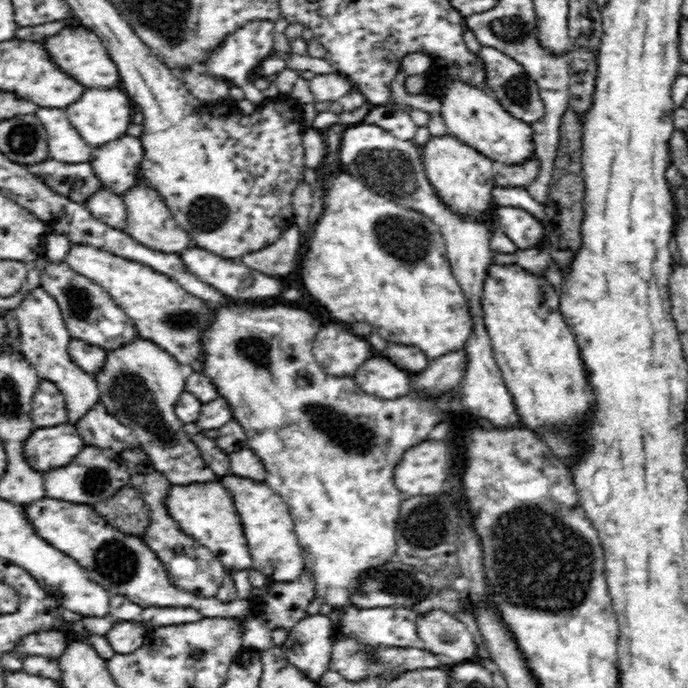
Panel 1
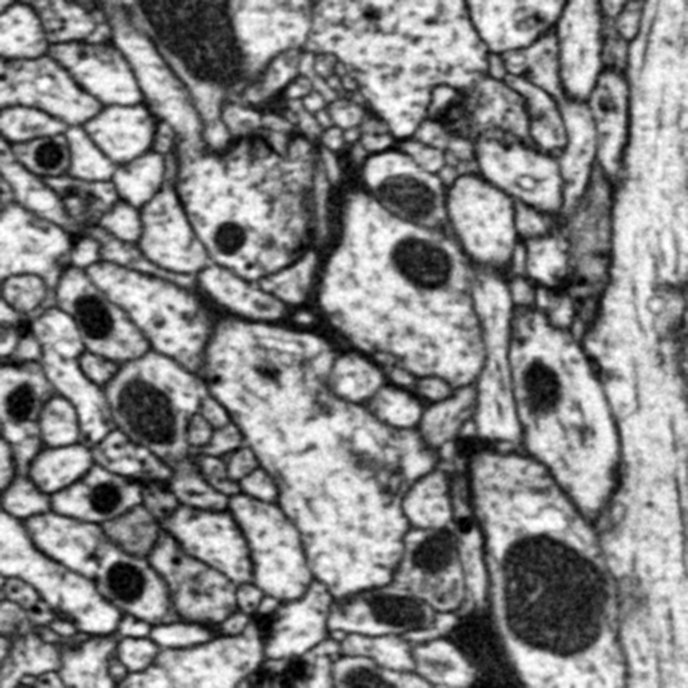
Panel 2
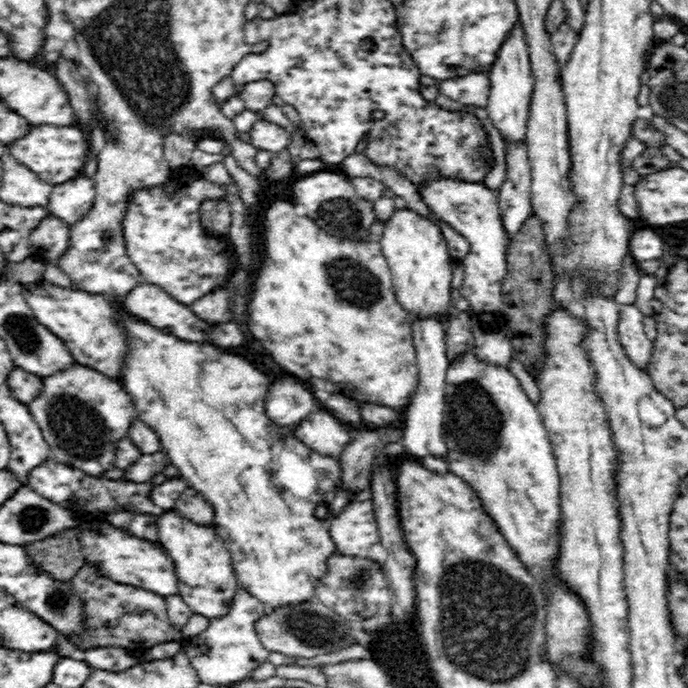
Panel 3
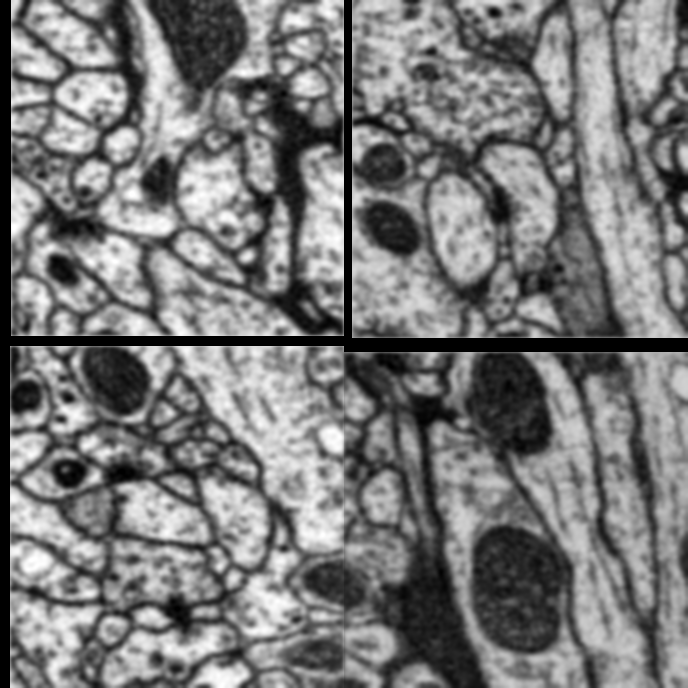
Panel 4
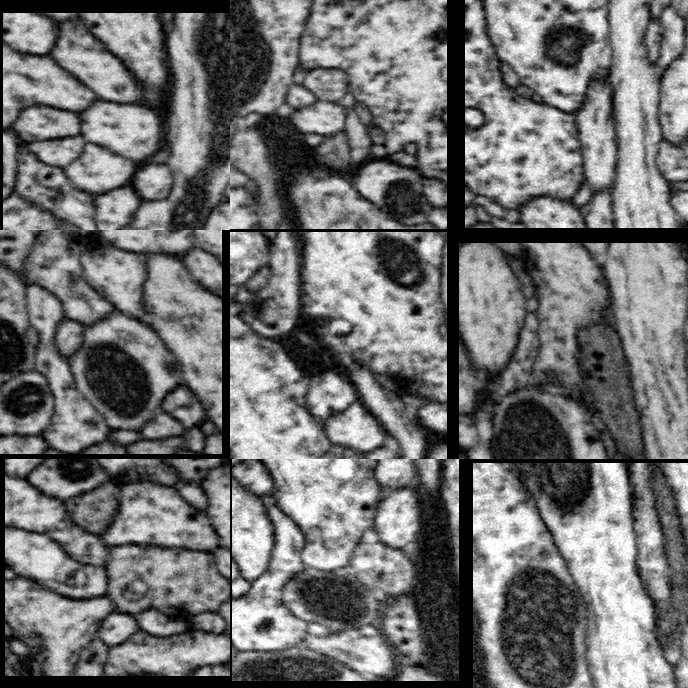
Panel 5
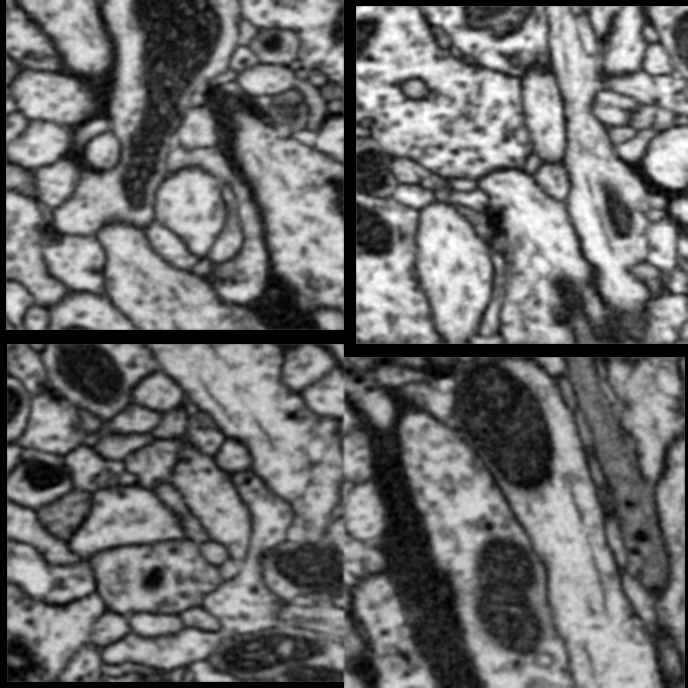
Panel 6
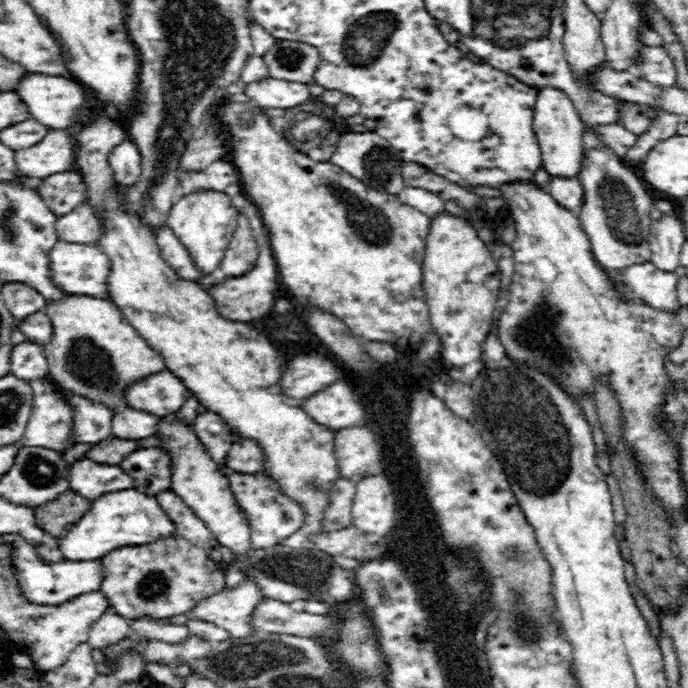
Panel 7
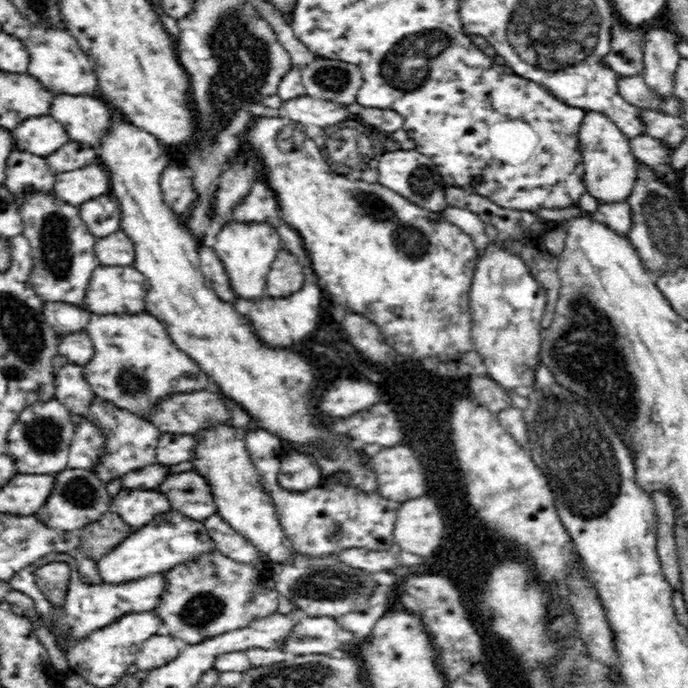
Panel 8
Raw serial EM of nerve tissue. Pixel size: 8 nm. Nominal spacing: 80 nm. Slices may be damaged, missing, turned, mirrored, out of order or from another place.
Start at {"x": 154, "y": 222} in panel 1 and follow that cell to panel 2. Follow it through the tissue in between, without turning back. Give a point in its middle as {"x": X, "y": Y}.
{"x": 168, "y": 240}

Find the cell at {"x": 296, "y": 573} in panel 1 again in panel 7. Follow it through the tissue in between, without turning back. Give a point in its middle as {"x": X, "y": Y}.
{"x": 197, "y": 478}

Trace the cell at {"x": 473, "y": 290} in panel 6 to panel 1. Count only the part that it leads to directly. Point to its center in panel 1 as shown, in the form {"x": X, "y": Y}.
{"x": 465, "y": 180}

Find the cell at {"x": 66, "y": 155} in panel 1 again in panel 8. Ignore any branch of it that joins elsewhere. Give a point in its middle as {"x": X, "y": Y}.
{"x": 75, "y": 187}

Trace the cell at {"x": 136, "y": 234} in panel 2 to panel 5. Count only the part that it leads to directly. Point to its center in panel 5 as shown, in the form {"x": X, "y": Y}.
{"x": 116, "y": 210}

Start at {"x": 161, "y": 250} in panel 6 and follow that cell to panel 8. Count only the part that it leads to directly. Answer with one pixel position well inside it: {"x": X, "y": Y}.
{"x": 210, "y": 262}

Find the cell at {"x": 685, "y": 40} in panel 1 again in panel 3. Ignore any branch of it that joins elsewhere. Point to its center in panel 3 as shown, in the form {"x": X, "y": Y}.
{"x": 687, "y": 147}

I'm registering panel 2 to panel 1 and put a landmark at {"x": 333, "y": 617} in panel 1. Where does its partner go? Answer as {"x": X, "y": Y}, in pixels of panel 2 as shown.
{"x": 341, "y": 642}

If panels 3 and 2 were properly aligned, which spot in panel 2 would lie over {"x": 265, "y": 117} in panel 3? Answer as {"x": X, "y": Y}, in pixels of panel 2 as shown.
{"x": 330, "y": 95}

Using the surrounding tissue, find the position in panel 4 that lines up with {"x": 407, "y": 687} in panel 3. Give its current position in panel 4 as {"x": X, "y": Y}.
{"x": 437, "y": 651}

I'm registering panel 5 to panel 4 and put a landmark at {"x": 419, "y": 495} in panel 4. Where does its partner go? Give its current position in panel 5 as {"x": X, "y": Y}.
{"x": 437, "y": 514}

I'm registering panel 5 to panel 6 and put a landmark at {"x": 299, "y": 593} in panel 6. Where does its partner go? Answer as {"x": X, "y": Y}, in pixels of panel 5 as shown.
{"x": 309, "y": 617}

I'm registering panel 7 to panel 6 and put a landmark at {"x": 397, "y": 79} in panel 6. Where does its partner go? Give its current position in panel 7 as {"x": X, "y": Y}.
{"x": 408, "y": 77}

